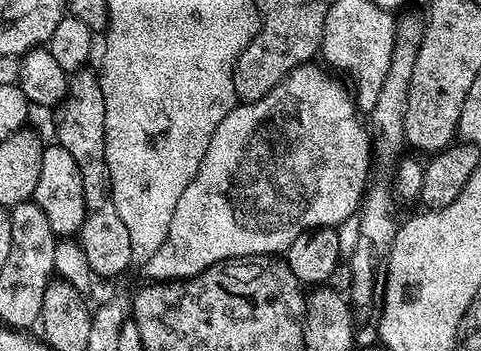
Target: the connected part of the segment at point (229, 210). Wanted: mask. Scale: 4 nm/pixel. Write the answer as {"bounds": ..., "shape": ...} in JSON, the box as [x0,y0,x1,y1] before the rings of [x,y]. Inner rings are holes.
{"bounds":[145,62,372,281],"shape":[[[306,62],[294,68],[292,73],[288,73],[260,101],[255,103],[238,103],[230,110],[228,117],[216,125],[216,133],[212,133],[212,141],[208,141],[208,153],[200,165],[194,180],[180,193],[176,201],[176,213],[172,213],[172,225],[168,225],[168,237],[164,245],[160,247],[152,258],[145,260],[146,279],[150,281],[165,281],[167,279],[190,279],[193,275],[198,275],[204,269],[212,265],[224,262],[225,259],[244,259],[248,255],[272,255],[277,256],[285,252],[287,247],[300,237],[300,233],[311,231],[314,227],[333,227],[344,220],[351,218],[359,210],[364,196],[368,191],[366,178],[370,175],[370,163],[372,164],[372,135],[367,124],[362,123],[360,112],[355,104],[354,96],[349,90],[342,88],[343,80],[335,77],[325,66],[313,67],[313,62]]]}

